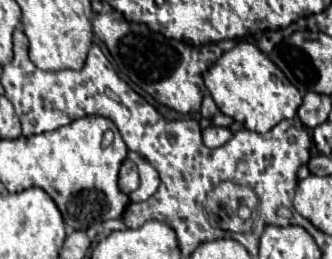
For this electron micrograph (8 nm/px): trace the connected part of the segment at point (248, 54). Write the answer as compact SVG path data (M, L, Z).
M240 41L234 49L226 51L202 77L218 109L256 133L270 131L282 119L294 119L302 105L300 91L254 43L248 41Z

